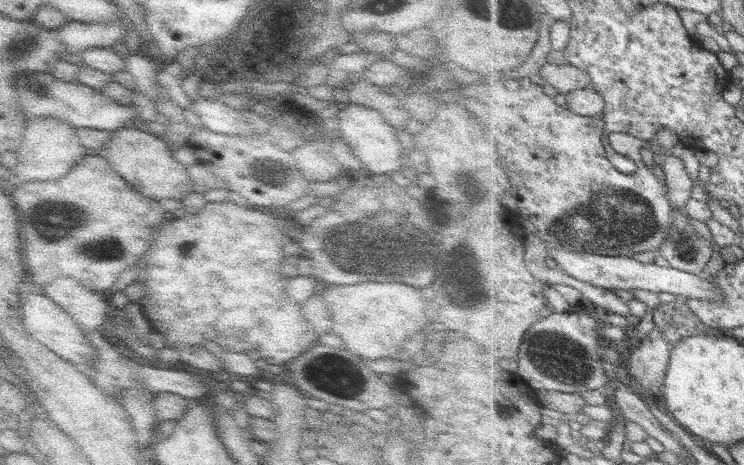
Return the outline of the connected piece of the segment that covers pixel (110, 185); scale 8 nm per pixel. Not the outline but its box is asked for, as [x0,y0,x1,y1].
[14,156,164,292]

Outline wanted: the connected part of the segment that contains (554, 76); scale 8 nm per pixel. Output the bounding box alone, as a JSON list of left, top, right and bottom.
[542,60,594,96]

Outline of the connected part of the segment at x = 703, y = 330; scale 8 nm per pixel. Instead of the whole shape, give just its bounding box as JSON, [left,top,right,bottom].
[654,299,723,347]

